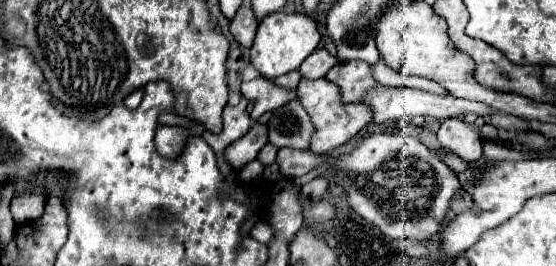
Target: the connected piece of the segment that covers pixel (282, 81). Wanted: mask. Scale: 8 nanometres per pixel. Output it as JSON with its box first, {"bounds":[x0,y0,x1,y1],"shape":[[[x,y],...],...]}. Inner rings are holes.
{"bounds":[274,71,300,91],"shape":[[[292,71],[292,73],[286,73],[284,77],[278,77],[278,79],[274,81],[274,85],[284,87],[284,89],[290,89],[290,91],[296,91],[298,81],[300,81],[300,71]]]}

